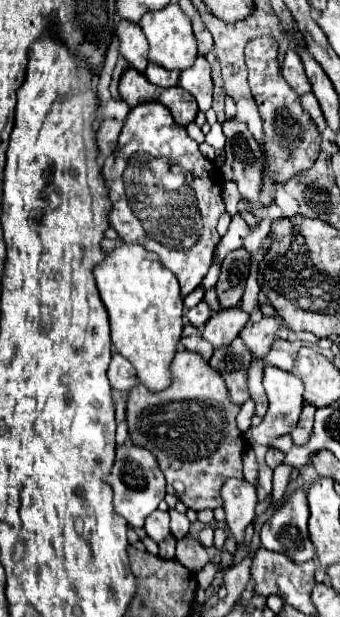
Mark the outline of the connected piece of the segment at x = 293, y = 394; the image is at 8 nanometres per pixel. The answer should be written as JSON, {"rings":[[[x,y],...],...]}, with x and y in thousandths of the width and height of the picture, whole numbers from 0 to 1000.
{"rings":[[[782,595],[771,621],[788,640],[788,666],[859,666],[859,679],[882,676],[894,656],[894,624],[882,611],[818,595]]]}

